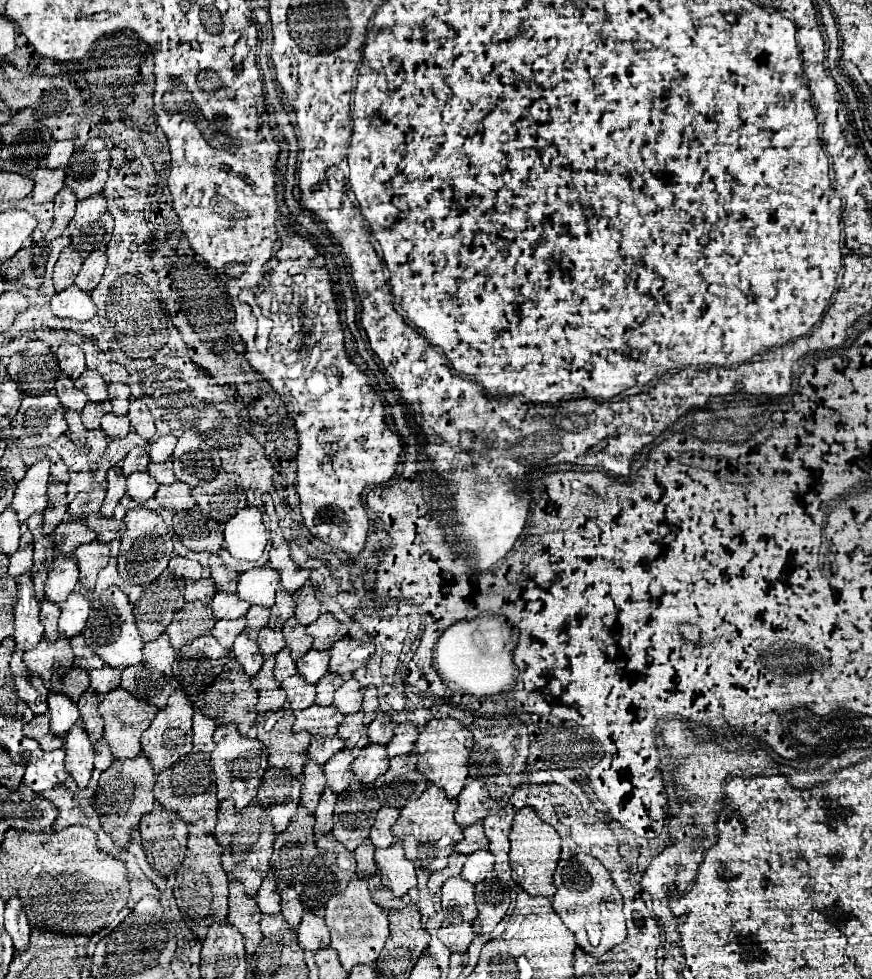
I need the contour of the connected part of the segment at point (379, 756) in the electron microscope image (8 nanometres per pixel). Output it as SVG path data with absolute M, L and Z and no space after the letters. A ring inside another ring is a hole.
M368 744L366 748L362 748L360 756L352 762L350 770L354 772L354 776L356 776L358 782L362 782L362 784L374 782L380 774L384 774L388 770L386 746Z

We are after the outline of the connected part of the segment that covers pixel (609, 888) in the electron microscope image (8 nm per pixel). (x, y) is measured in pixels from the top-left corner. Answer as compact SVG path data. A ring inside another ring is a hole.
M560 854L560 862L554 872L556 894L552 896L552 906L566 928L576 936L576 944L592 956L602 956L606 950L626 938L622 894L614 886L608 870L596 858L588 854L576 854L570 858L570 872L564 874L564 862L568 862L568 858L570 856Z

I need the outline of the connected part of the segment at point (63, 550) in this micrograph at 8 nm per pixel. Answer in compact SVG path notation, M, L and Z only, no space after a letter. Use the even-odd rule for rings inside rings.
M64 520L54 530L54 548L58 554L72 554L80 544L90 544L96 540L96 534L88 530L82 520Z

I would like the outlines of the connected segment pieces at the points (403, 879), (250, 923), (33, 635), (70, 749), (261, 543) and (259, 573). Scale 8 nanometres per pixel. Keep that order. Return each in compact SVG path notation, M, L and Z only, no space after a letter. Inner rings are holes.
M394 842L388 848L378 848L374 854L376 866L382 874L382 884L396 896L402 898L416 886L416 872L410 860L406 860L402 844Z
M230 882L230 912L228 922L244 936L244 948L246 956L254 954L258 942L262 940L262 912L256 904L256 894L246 896L242 882Z
M30 574L20 576L20 584L18 584L18 600L14 606L14 618L16 618L16 634L14 634L14 642L16 642L16 650L30 650L34 648L44 632L44 626L38 620L38 612L40 612L40 602L34 596L34 588L32 588L32 578Z
M76 724L66 736L66 770L80 790L88 786L94 770L94 748L80 724Z
M256 508L238 510L224 526L224 548L238 560L256 562L266 546L266 528Z
M260 566L260 568L252 568L246 570L240 578L238 578L238 598L250 602L250 604L258 604L258 606L266 606L270 608L274 604L274 594L280 586L280 576L274 568Z

